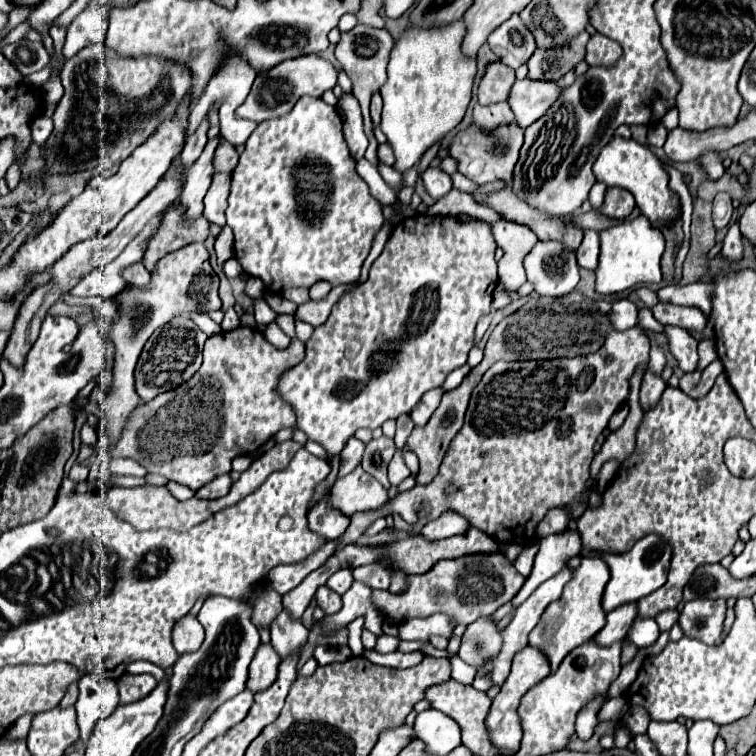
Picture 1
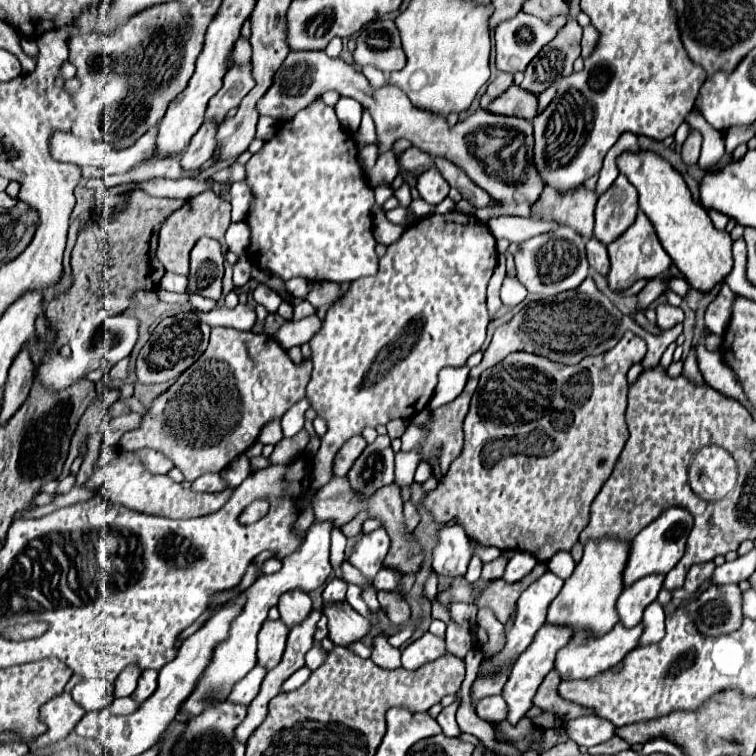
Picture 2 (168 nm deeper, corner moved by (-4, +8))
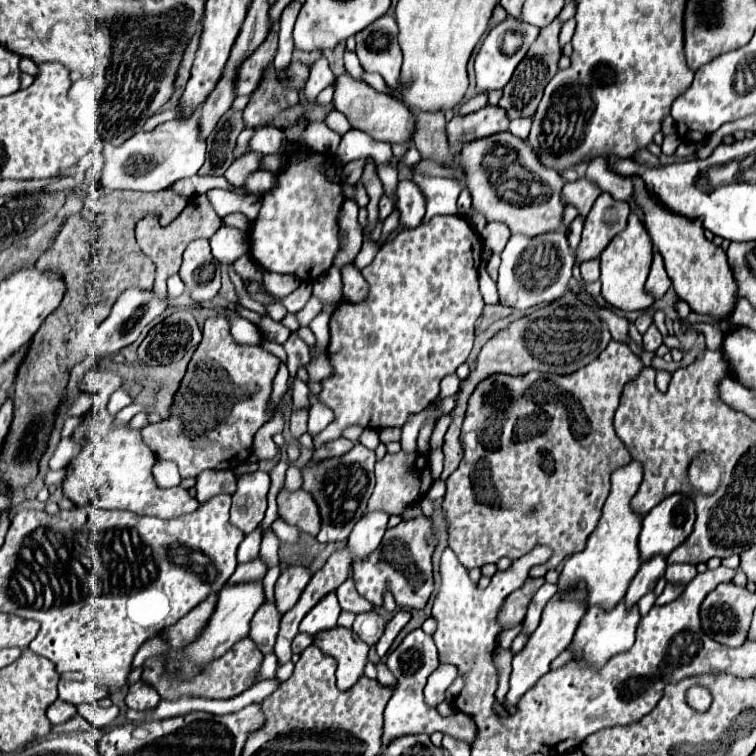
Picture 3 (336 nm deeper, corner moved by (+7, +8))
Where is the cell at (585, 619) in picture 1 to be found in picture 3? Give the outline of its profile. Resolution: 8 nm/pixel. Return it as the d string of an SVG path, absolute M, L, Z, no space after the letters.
M632 460L624 468L616 470L612 474L612 490L604 504L602 516L598 520L596 530L588 536L586 546L582 552L570 556L564 562L564 568L558 578L558 594L574 592L578 584L586 584L586 604L588 606L600 606L602 610L612 610L624 596L624 590L628 588L628 582L634 578L638 564L638 550L636 550L636 538L640 534L642 518L632 512L630 498L638 490L642 482L642 466L640 462Z

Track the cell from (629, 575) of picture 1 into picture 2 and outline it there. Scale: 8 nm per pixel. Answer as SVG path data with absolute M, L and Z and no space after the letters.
M669 508L657 520L653 520L645 530L641 530L631 542L631 554L625 568L625 586L637 582L649 574L667 574L685 554L685 542L693 528L693 518L685 508Z

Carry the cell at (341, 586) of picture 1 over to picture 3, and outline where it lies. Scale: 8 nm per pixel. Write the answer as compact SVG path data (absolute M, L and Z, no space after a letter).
M330 592L304 616L304 620L300 624L300 632L306 632L314 638L320 630L336 626L338 614L340 614L338 598L336 598L334 592Z

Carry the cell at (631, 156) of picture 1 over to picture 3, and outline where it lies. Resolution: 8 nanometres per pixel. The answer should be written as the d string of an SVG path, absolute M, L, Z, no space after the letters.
M632 176L634 192L632 198L644 212L644 226L652 238L654 248L662 254L666 272L672 280L672 286L676 294L690 304L694 312L700 314L712 314L716 320L724 318L728 310L732 310L732 302L736 300L736 282L732 278L726 252L706 240L704 228L698 218L686 218L680 216L666 206L662 206L646 188L644 180L640 176Z

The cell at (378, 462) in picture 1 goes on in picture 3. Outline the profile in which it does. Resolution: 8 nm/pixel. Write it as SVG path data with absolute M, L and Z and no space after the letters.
M356 444L350 452L346 452L340 458L332 458L320 464L306 464L302 468L304 476L302 488L312 492L322 514L322 528L316 536L320 542L346 540L352 526L362 518L368 498L372 496L374 490L374 464L376 464L374 450Z

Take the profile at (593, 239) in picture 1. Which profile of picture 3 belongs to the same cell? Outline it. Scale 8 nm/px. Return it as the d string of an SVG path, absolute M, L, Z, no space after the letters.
M598 258L586 260L586 262L580 266L580 272L582 272L582 278L584 278L586 282L596 282L598 276L600 276L600 260L598 260Z

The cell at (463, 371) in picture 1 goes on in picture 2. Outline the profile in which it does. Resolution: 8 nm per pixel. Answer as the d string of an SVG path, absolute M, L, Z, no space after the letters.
M467 366L443 368L439 372L439 384L435 388L435 394L433 394L431 402L429 402L429 410L437 410L439 406L455 400L463 392L467 376L469 376L469 368Z

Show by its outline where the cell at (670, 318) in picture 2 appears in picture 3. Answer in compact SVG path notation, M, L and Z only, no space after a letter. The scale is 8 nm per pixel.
M650 324L650 328L648 328L646 334L644 334L644 348L646 348L648 352L654 352L660 344L662 344L662 334L658 332L656 324Z

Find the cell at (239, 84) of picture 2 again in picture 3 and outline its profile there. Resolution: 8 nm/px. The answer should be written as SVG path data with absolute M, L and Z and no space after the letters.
M278 24L274 26L270 38L260 44L238 68L236 82L234 82L234 94L236 96L248 96L252 90L256 90L260 76L264 76L264 68L274 60L276 54L276 42L278 42Z

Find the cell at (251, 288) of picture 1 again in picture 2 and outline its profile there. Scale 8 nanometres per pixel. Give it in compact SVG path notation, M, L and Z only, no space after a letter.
M259 284L259 286L255 288L253 298L255 298L255 302L257 302L257 304L265 306L265 308L267 308L267 312L277 312L279 304L283 302L283 298L281 298L277 292L273 292L271 288L267 288L267 286L263 286L263 284Z

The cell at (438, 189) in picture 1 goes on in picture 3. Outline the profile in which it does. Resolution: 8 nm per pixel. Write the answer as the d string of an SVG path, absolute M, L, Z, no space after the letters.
M402 180L396 188L398 208L400 208L400 224L406 228L416 228L426 212L426 196L414 180Z

